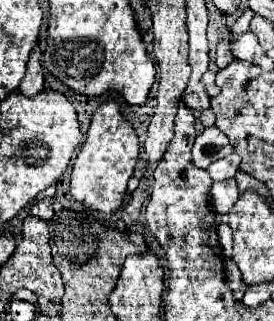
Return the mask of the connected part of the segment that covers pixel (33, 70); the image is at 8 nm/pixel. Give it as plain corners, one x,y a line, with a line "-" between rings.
38,46
30,52
28,70
26,70
26,76
24,76
22,84
18,86
18,90
20,90
24,96
36,96
40,90
44,90
44,72
42,72
40,48
38,48

